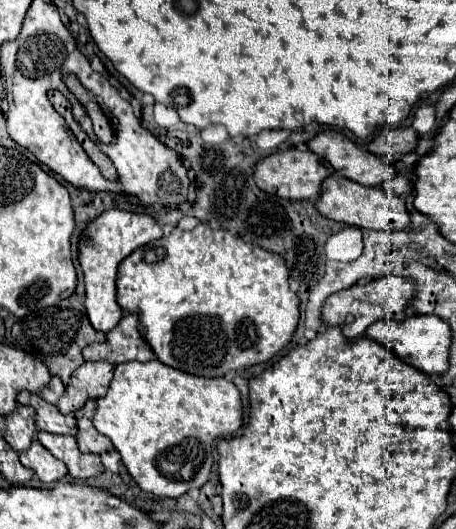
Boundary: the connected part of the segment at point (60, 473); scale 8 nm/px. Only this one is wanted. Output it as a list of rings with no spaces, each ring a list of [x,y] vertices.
[[[37,437],[33,439],[31,447],[27,451],[23,451],[19,455],[21,463],[29,469],[35,471],[35,475],[43,481],[43,483],[55,483],[67,477],[67,465],[63,461],[59,461],[57,457],[53,457],[39,441]]]

